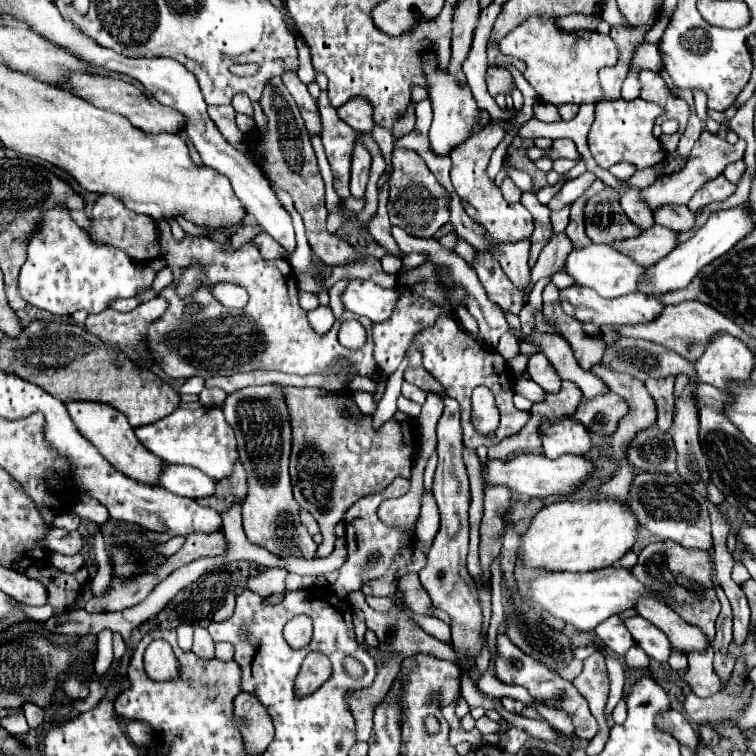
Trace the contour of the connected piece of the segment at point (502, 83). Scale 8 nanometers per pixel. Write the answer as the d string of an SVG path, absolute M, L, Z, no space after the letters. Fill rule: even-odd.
M489 67L487 69L487 87L489 93L495 97L497 93L511 93L513 89L513 77L509 71L505 69L497 69L497 67Z

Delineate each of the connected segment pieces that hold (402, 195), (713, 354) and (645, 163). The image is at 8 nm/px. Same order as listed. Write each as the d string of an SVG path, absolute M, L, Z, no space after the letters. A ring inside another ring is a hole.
M395 147L391 153L395 167L389 181L389 221L413 237L433 237L449 221L449 193L437 183L435 175L427 169L425 161L411 149Z
M719 333L695 363L695 369L699 381L725 391L729 383L749 379L755 369L755 357L749 349L745 349L745 345L741 345L741 341L729 337L727 333Z
M615 99L615 101L599 101L597 103L597 115L593 121L593 127L589 131L589 149L595 157L595 161L609 169L611 165L625 161L635 165L635 169L645 169L645 167L653 167L657 163L661 163L667 153L665 149L661 149L659 139L653 137L653 121L655 117L661 115L661 107L643 99L635 99L635 101L623 101L623 99Z

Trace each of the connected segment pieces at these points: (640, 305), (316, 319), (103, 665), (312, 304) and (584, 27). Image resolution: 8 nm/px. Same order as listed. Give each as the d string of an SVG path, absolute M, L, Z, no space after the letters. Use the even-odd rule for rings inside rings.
M573 285L561 291L561 307L567 315L577 317L579 321L593 321L597 325L641 325L641 323L651 323L655 321L661 311L663 305L657 297L647 295L647 293L633 293L633 295L621 295L615 299L603 299L601 295L597 295L597 291L589 289L589 287L581 287L581 285Z
M321 305L317 311L309 311L309 321L317 333L327 333L333 327L335 317L333 317L329 305Z
M101 631L97 635L97 653L93 659L93 669L97 677L107 677L113 665L113 645L111 645L111 635L109 631Z
M299 291L299 303L303 309L317 309L321 303L319 303L319 297L313 295L313 293L305 293L305 291Z
M567 15L557 19L557 27L567 33L579 33L579 31L593 31L601 17L581 17L581 15Z

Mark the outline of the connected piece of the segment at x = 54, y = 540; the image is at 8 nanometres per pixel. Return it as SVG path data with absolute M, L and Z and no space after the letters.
M51 529L49 537L45 539L45 545L49 547L49 551L63 553L63 555L75 555L83 549L83 537L79 531Z

